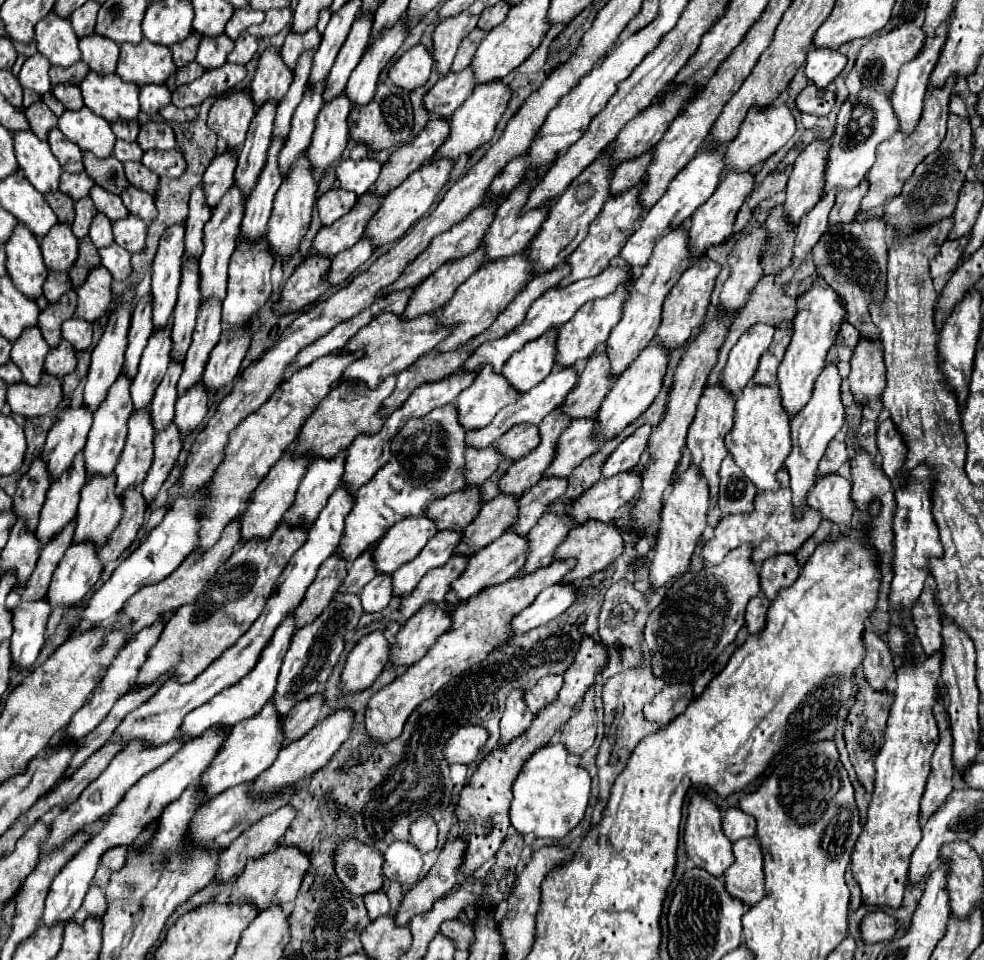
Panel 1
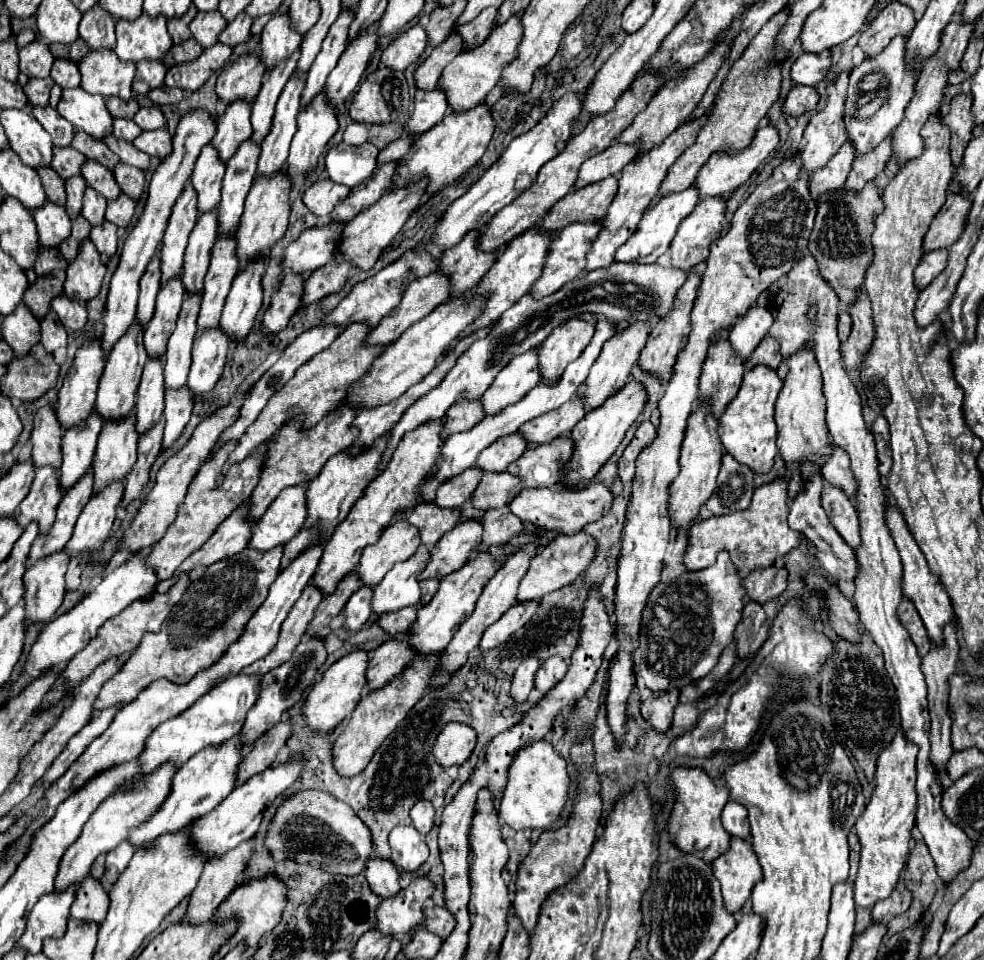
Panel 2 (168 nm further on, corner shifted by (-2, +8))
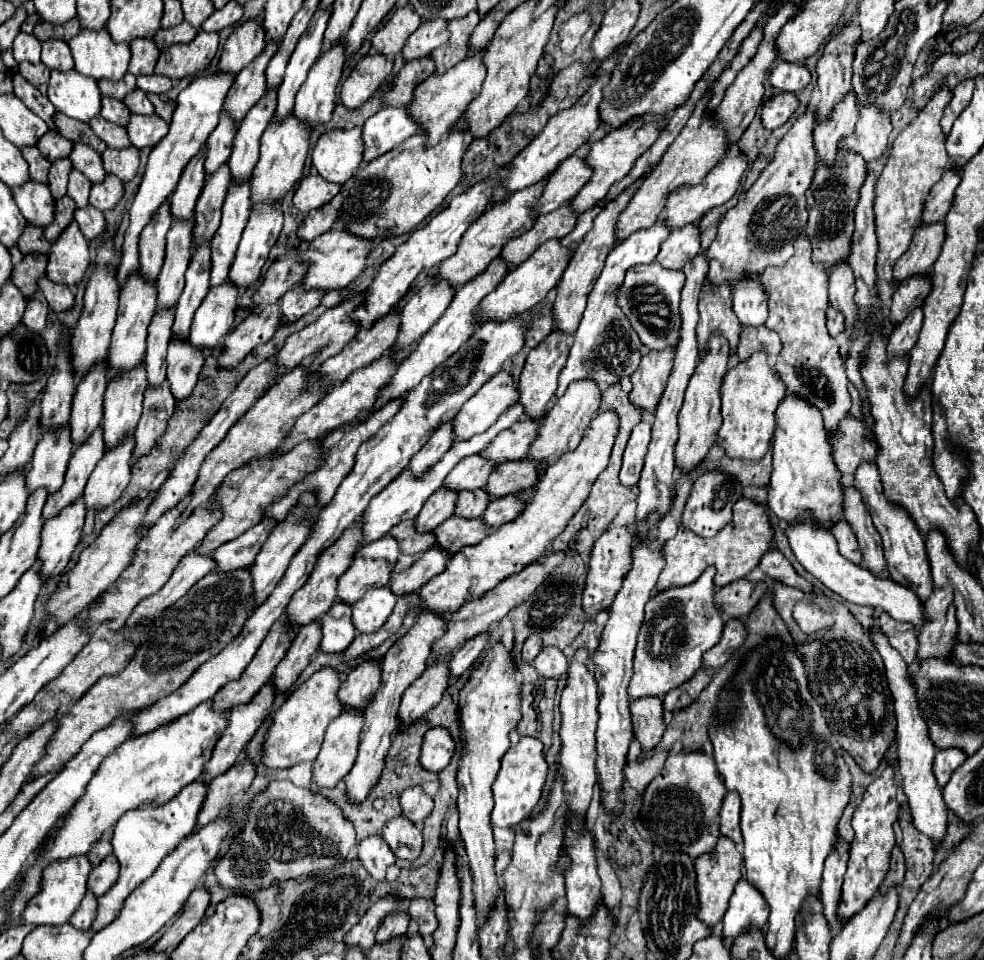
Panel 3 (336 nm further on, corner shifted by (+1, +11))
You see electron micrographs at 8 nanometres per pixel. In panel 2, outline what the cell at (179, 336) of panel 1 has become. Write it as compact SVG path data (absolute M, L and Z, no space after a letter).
M208 212L208 216L198 218L184 254L182 282L188 292L198 292L202 288L214 242L216 242L216 212Z

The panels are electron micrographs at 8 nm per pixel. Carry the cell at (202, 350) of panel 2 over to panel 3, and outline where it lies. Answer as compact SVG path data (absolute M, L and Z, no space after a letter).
M229 281L217 289L211 289L195 313L189 343L197 351L211 351L229 333L235 315L237 289Z

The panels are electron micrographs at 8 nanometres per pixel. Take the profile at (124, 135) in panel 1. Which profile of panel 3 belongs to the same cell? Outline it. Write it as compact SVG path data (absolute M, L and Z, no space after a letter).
M127 73L121 81L103 81L103 83L99 83L99 89L101 89L103 97L123 101L125 95L129 95L129 93L133 93L133 89L137 89L137 85L135 85L135 77L131 73Z

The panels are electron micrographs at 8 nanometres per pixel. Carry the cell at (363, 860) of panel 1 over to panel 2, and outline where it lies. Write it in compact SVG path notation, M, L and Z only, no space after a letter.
M298 790L278 806L270 820L266 848L274 862L292 860L296 864L324 868L330 874L352 876L364 872L366 860L372 854L372 836L348 804L322 790Z

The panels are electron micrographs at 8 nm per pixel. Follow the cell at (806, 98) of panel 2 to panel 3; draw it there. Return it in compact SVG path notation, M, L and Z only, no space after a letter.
M787 91L787 93L775 93L769 101L763 103L761 109L761 119L765 129L773 131L777 127L781 127L799 107L799 99L795 93Z

